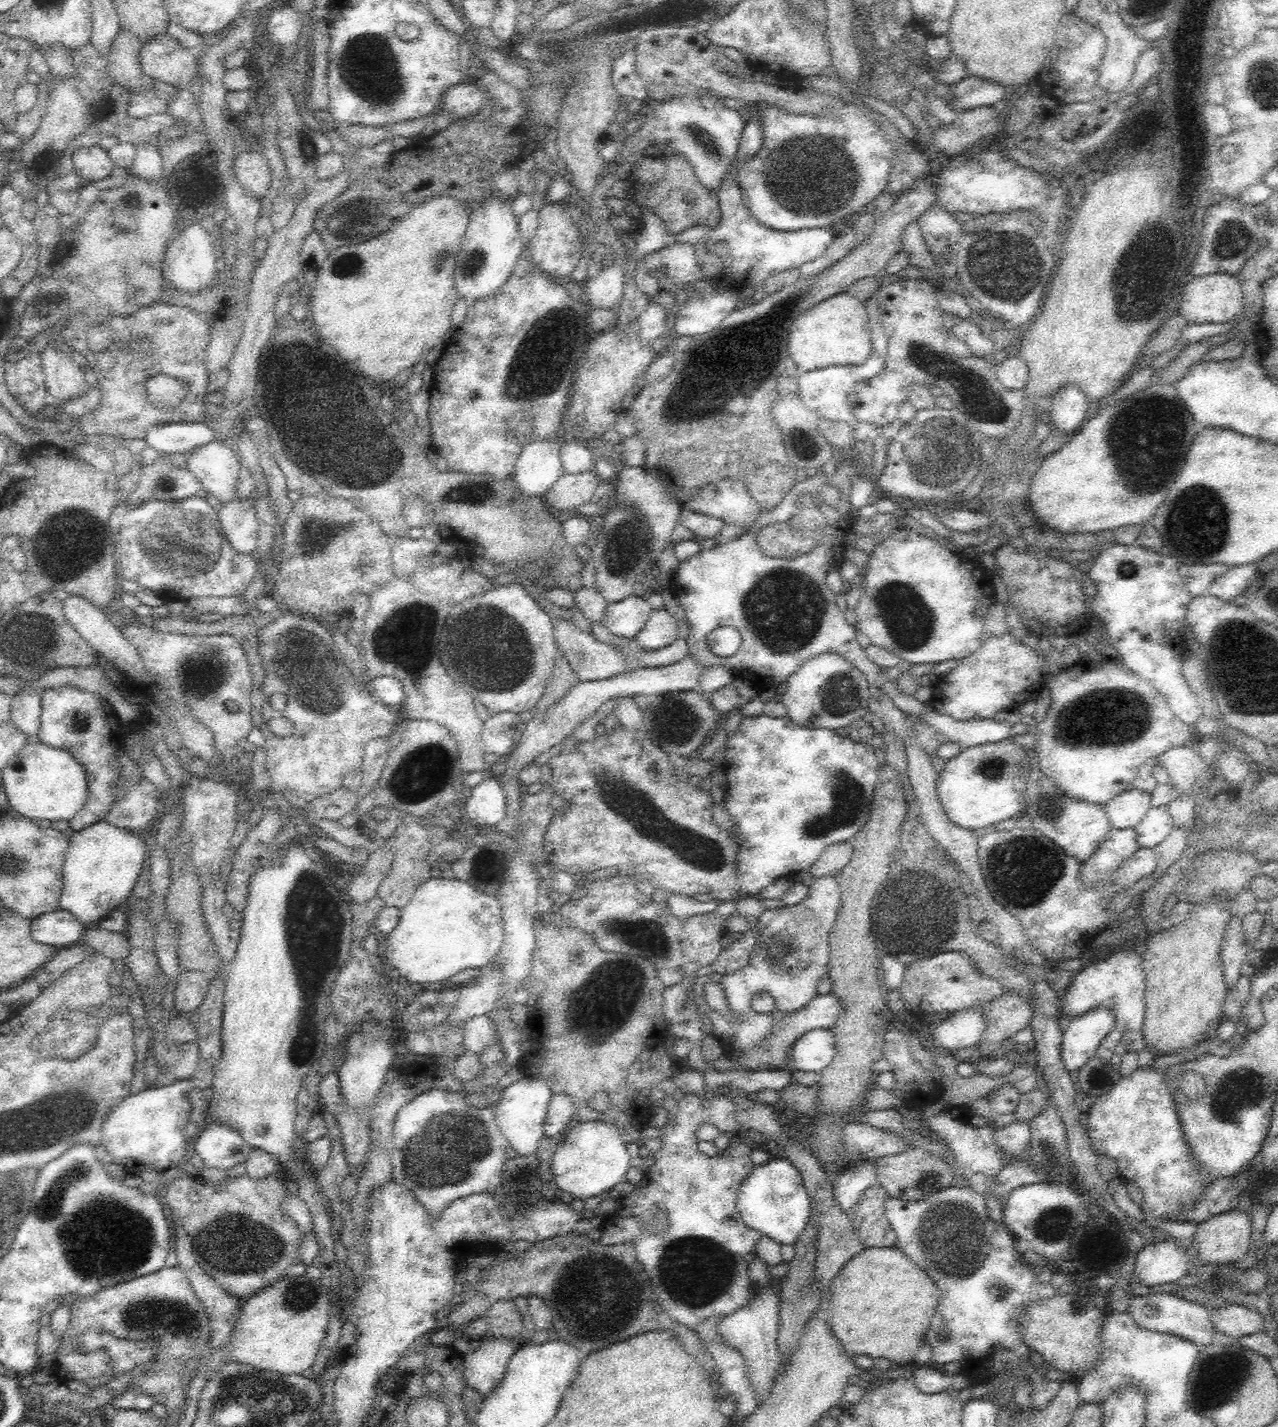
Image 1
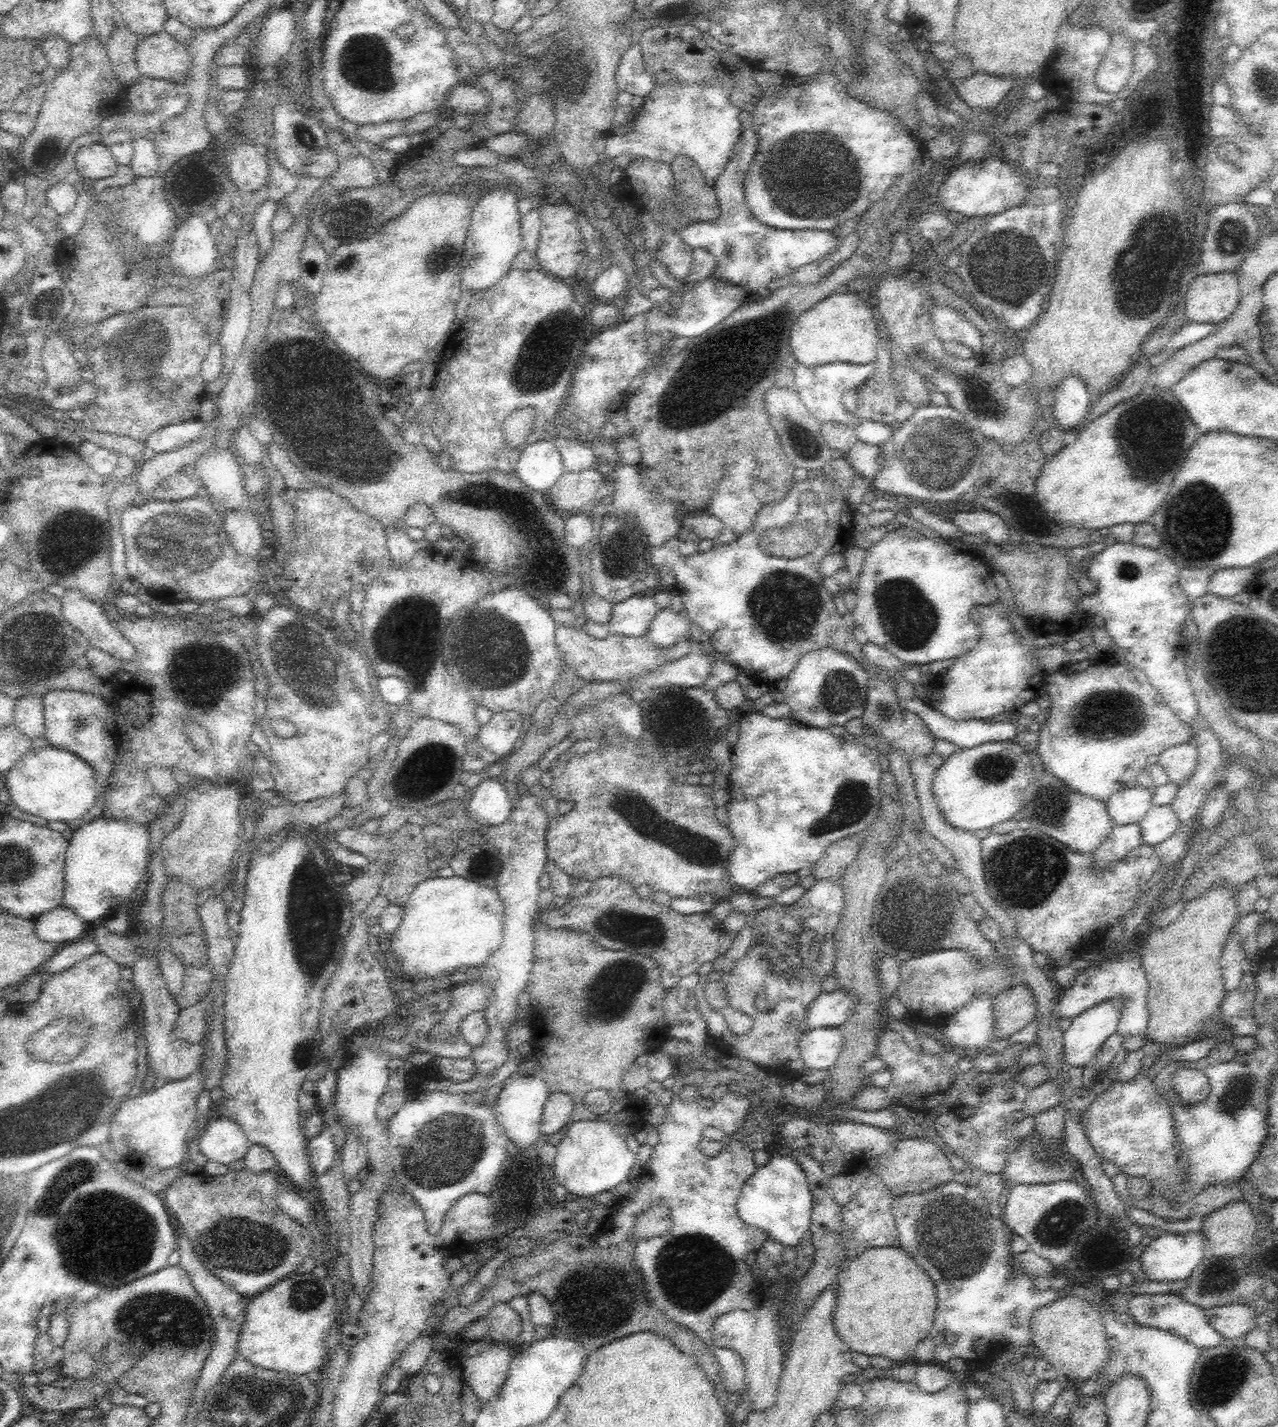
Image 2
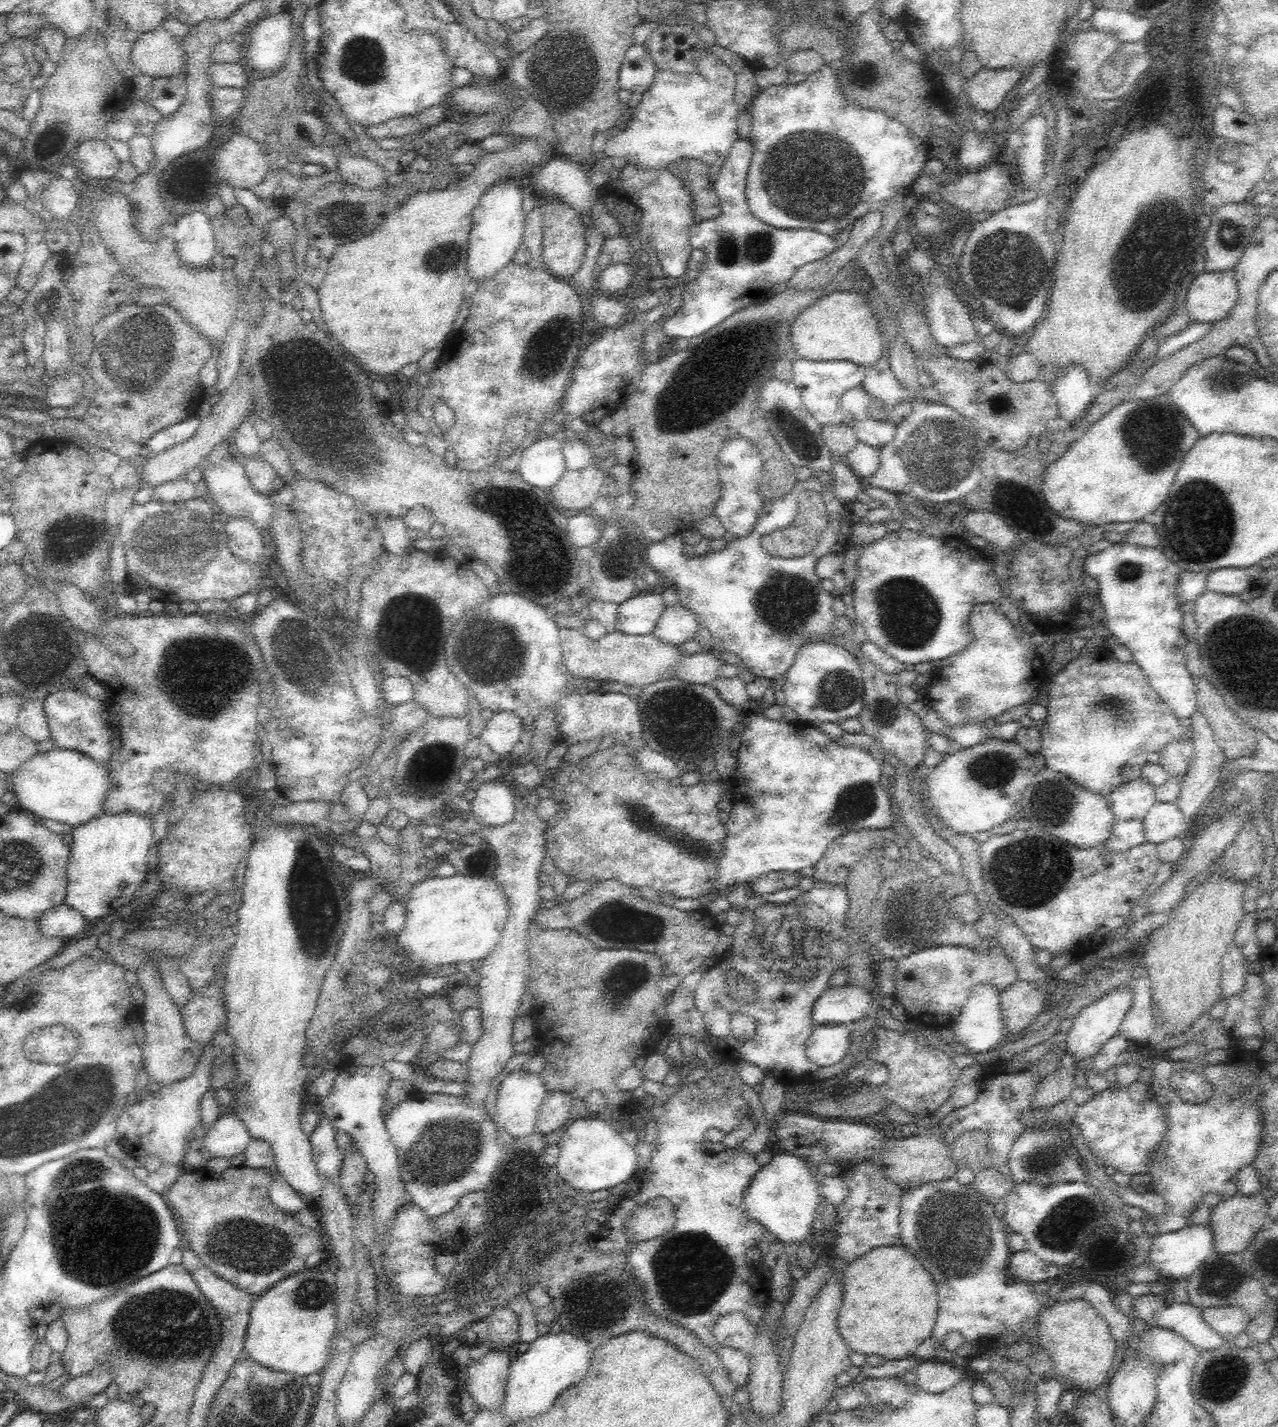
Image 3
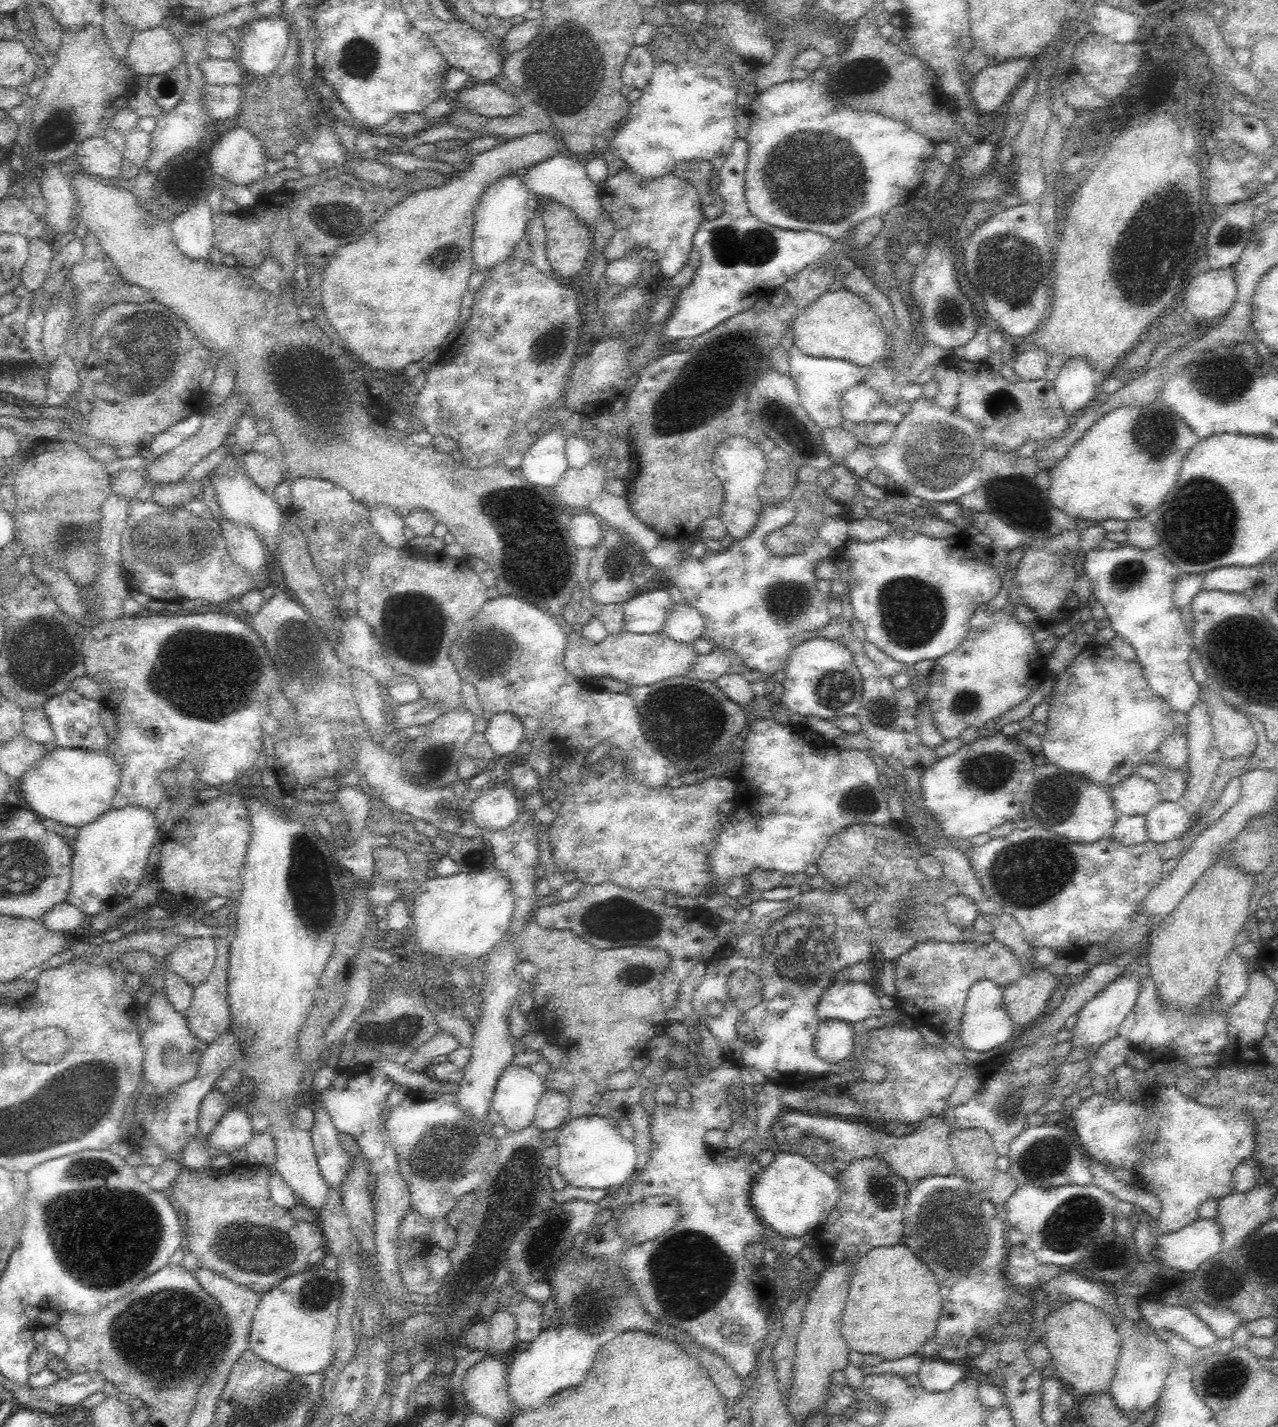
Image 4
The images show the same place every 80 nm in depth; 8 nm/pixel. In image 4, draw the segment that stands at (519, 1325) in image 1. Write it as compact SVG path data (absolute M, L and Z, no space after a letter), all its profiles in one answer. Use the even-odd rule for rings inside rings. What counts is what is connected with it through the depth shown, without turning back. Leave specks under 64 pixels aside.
M508 1310L495 1312L487 1322L489 1341L487 1342L488 1354L508 1358L510 1351L519 1343L515 1333L516 1319Z

